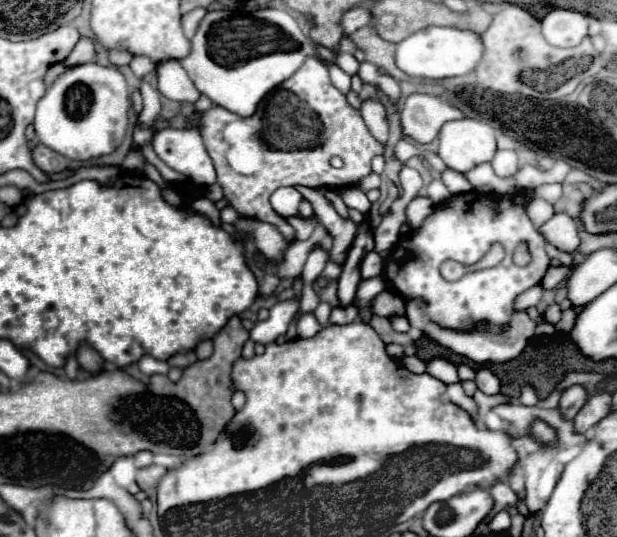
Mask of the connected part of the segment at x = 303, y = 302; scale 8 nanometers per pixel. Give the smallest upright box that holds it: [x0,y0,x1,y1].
[298,288,318,314]

